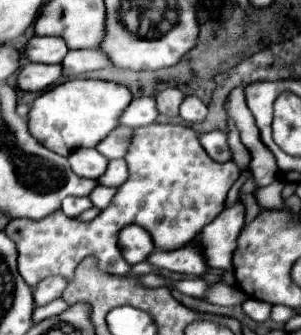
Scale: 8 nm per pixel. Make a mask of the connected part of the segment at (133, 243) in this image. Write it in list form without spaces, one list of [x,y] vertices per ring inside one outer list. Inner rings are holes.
[[[129,224],[127,228],[119,230],[119,248],[129,264],[137,264],[143,262],[145,256],[149,256],[149,252],[155,246],[149,232],[145,232],[145,228]]]

